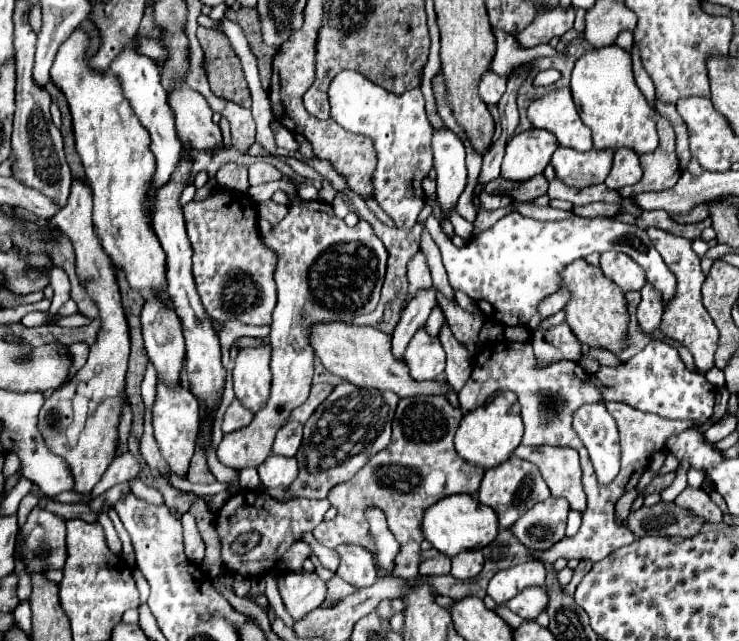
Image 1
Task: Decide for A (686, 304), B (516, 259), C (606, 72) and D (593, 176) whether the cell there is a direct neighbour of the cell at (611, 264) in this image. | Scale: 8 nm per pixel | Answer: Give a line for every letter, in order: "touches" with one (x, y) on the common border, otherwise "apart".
A: apart
B: touches (631, 258)
C: apart
D: apart

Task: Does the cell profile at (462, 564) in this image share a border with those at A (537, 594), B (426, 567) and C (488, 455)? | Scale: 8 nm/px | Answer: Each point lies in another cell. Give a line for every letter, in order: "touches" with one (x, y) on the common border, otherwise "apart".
A: apart
B: touches (450, 565)
C: apart

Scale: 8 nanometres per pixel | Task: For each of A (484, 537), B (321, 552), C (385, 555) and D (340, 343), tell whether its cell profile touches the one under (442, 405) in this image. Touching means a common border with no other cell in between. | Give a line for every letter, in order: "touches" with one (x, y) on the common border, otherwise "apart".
A: touches (436, 502)
B: touches (320, 542)
C: touches (387, 528)
D: touches (422, 394)

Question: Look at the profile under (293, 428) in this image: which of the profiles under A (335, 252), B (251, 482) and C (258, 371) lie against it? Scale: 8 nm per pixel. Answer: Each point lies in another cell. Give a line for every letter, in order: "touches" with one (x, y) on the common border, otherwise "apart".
A: touches (275, 436)
B: apart
C: apart

